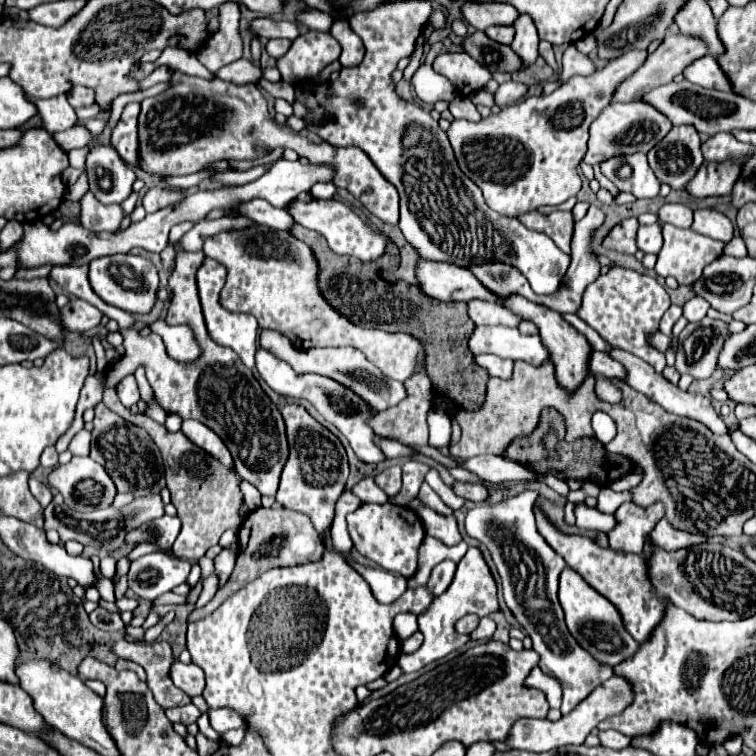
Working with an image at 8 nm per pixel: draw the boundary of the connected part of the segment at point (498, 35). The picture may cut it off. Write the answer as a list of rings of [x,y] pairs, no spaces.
[[[491,25],[491,29],[485,29],[485,35],[491,37],[493,41],[497,41],[497,43],[509,45],[513,41],[515,29],[509,27],[509,25]]]

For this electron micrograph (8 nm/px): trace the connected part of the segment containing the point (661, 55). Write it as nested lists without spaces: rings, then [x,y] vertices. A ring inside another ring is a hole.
[[[677,35],[677,37],[667,37],[649,57],[647,61],[637,69],[637,73],[633,73],[631,77],[627,77],[627,81],[623,81],[623,85],[619,85],[619,89],[615,89],[615,97],[611,97],[611,103],[621,103],[621,101],[639,101],[643,99],[643,93],[649,93],[651,89],[671,83],[675,75],[683,73],[683,69],[687,65],[691,65],[691,61],[703,57],[707,53],[707,45],[701,39],[693,39],[693,37],[685,37],[685,35]]]

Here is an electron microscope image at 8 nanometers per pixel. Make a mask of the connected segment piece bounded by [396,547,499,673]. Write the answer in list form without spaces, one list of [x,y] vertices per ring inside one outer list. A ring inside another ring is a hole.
[[[469,547],[467,555],[459,561],[457,571],[455,571],[455,579],[449,585],[449,589],[437,597],[431,603],[431,609],[427,609],[427,613],[419,615],[419,629],[425,635],[423,645],[412,654],[401,654],[396,664],[403,669],[403,673],[413,673],[419,671],[421,667],[449,655],[451,651],[456,651],[459,647],[463,647],[470,637],[467,635],[460,635],[455,630],[455,621],[461,619],[467,613],[475,613],[475,615],[491,615],[499,611],[499,601],[497,601],[497,585],[495,579],[483,559],[483,553],[477,547]]]

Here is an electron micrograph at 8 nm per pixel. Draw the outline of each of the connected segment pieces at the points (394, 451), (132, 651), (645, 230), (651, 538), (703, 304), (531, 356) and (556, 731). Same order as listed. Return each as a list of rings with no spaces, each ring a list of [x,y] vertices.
[[[375,439],[375,443],[383,449],[387,459],[403,459],[403,457],[413,457],[415,451],[413,447],[407,447],[399,441],[391,441],[391,439]]]
[[[119,641],[113,651],[117,657],[131,659],[139,663],[147,673],[147,685],[155,695],[155,701],[163,707],[177,707],[191,703],[191,697],[177,689],[169,677],[169,667],[173,663],[171,645],[167,643],[131,643]]]
[[[653,223],[653,225],[643,225],[637,231],[637,247],[643,253],[659,253],[663,243],[663,235],[661,235],[661,223]]]
[[[661,519],[659,525],[655,525],[655,529],[647,535],[645,547],[643,547],[643,555],[651,557],[651,549],[653,547],[661,547],[661,549],[673,551],[673,549],[681,549],[681,547],[699,545],[706,540],[706,535],[693,535],[693,533],[685,533],[685,531],[673,529],[667,523],[667,519]]]
[[[693,297],[683,305],[683,317],[687,317],[689,321],[699,321],[705,317],[709,305],[707,301],[703,301],[703,297]]]
[[[479,325],[475,327],[469,349],[473,355],[493,353],[505,359],[521,359],[531,365],[541,365],[549,353],[543,349],[539,335],[521,335],[517,329],[503,325]]]
[[[613,675],[611,679],[601,683],[591,695],[587,695],[569,715],[563,715],[557,721],[549,721],[549,719],[515,721],[515,725],[511,725],[511,733],[507,735],[507,743],[513,749],[525,749],[525,751],[533,751],[533,753],[549,751],[549,749],[555,749],[561,745],[581,745],[593,727],[597,727],[607,717],[619,715],[631,701],[633,701],[631,685],[625,679],[619,679],[617,675]]]

